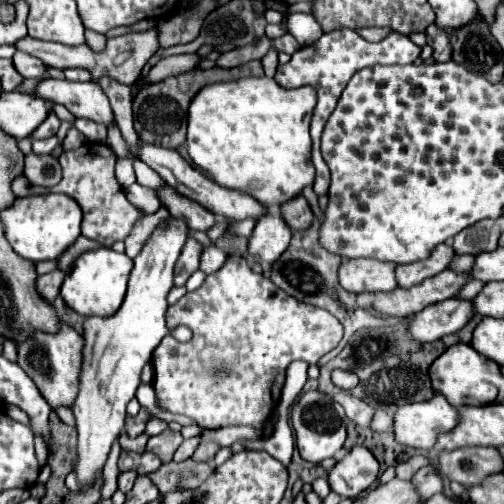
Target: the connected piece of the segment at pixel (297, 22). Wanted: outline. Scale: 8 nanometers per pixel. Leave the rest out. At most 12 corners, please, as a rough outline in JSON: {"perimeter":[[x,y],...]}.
{"perimeter":[[290,14],[286,28],[300,46],[322,36],[312,14]]}

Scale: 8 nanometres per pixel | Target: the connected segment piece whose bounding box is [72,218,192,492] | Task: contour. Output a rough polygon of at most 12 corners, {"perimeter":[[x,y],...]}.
{"perimeter":[[184,220],[134,258],[120,310],[84,320],[74,472],[90,490],[167,334]]}

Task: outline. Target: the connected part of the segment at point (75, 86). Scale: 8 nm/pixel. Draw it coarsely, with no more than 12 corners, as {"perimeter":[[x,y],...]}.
{"perimeter":[[44,78],[38,96],[76,118],[112,128],[110,100],[98,82]]}

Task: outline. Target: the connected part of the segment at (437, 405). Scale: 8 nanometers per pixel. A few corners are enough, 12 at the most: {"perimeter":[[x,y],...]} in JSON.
{"perimeter":[[444,396],[406,404],[394,414],[402,446],[430,450],[456,426]]}

